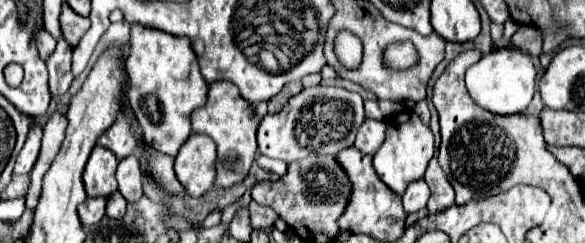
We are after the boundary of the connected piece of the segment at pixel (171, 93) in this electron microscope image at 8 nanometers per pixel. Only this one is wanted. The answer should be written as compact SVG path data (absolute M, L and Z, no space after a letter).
M135 22L131 24L129 46L125 62L129 76L129 106L143 128L145 140L153 148L175 156L191 134L191 112L203 106L207 98L207 82L199 74L197 56L187 38Z

